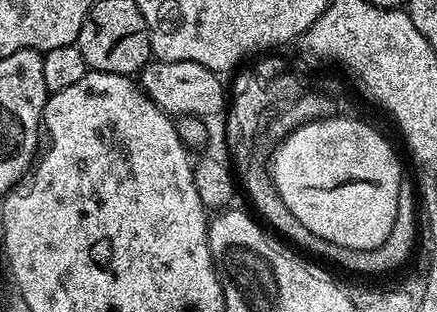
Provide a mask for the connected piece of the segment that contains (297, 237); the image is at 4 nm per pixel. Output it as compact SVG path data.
M262 168L258 174L254 174L254 178L250 178L250 186L247 186L243 193L246 198L250 198L252 208L258 214L262 210L266 210L263 217L265 225L274 231L279 237L282 237L287 243L300 246L302 249L316 254L318 257L328 260L336 264L340 268L344 268L356 274L386 274L390 270L398 269L410 256L414 242L416 240L416 216L418 217L418 198L416 195L415 183L410 179L404 178L401 182L400 193L397 196L396 217L392 224L392 229L388 234L388 239L384 244L378 245L374 249L350 249L344 248L343 245L332 243L330 240L324 240L323 237L316 236L314 232L309 231L300 220L289 211L288 206L270 206L270 194L266 194L266 186L270 181L267 171Z

